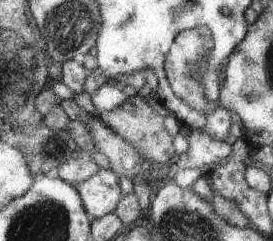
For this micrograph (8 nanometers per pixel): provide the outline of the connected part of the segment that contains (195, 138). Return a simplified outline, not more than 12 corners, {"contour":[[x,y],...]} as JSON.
{"contour":[[190,129],[188,151],[175,168],[208,171],[233,147]]}

